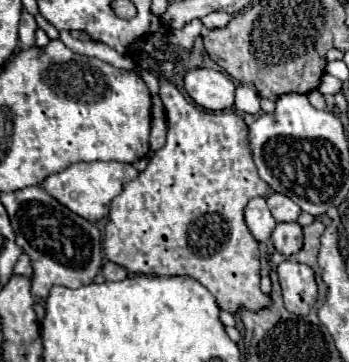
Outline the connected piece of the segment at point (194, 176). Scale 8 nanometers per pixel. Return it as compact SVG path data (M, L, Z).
M160 80L160 98L168 124L166 144L152 156L146 170L124 184L124 190L112 200L104 228L104 254L110 262L120 264L132 274L190 276L210 290L222 310L232 314L236 314L240 306L260 310L270 304L270 298L260 292L258 240L254 240L244 222L244 206L248 200L264 196L268 184L258 176L252 160L248 126L244 118L232 110L208 112L190 104L170 80Z

